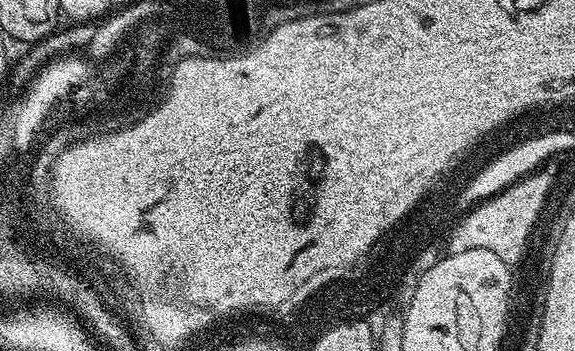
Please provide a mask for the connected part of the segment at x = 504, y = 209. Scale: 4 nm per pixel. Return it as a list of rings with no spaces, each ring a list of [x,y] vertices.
[[[543,173],[526,175],[507,189],[505,195],[487,199],[484,206],[472,214],[462,214],[452,224],[454,227],[449,235],[448,254],[463,253],[467,249],[491,249],[495,257],[507,264],[516,265],[525,255],[525,246],[533,235],[533,226],[549,199],[549,190],[553,191],[554,187],[554,183]]]

